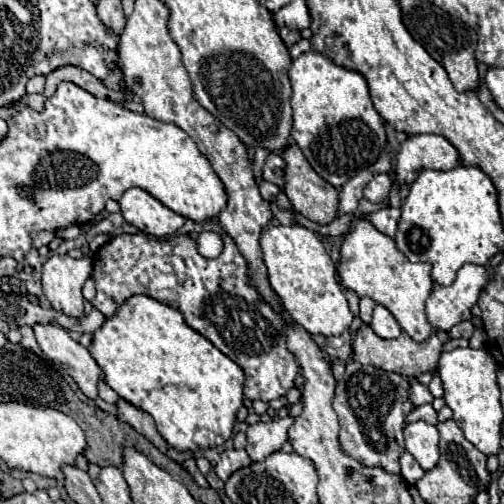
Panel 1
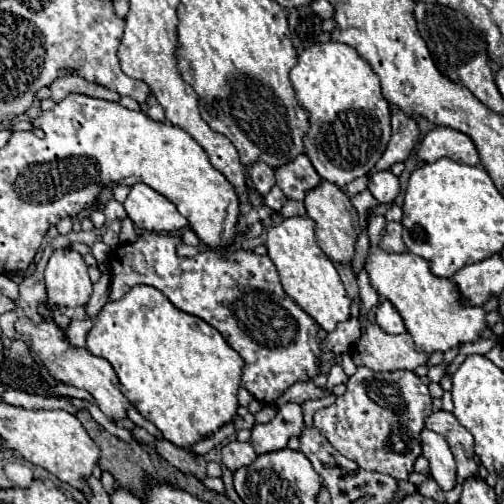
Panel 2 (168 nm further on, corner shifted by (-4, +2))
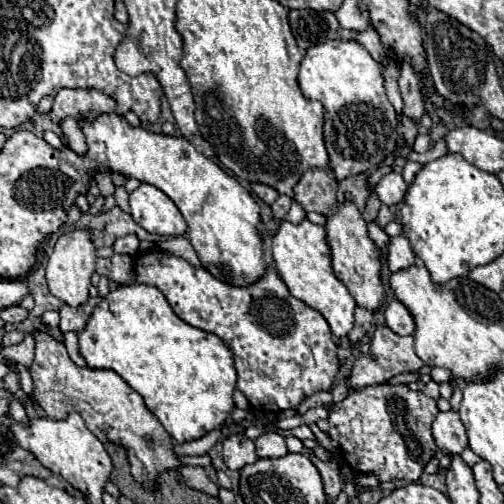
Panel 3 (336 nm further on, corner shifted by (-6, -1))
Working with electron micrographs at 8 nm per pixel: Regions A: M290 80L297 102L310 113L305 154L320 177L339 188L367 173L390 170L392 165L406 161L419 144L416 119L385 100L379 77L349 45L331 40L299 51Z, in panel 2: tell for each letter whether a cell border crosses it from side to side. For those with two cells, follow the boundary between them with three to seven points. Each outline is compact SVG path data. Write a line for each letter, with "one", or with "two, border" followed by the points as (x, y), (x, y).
A: two, border (391, 106), (390, 139), (385, 151), (370, 170), (370, 173)

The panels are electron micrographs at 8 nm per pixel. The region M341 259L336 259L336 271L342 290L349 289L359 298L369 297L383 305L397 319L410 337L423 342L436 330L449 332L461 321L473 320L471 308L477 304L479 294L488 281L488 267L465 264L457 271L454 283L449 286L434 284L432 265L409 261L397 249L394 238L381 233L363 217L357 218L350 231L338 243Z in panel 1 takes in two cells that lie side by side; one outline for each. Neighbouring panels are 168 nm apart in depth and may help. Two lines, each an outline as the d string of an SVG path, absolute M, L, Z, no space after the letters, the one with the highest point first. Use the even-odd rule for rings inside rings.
M363 217L357 218L350 231L343 235L338 243L341 259L336 259L336 271L339 274L339 284L342 290L349 289L359 298L369 297L375 304L383 305L397 319L410 337L417 342L423 342L436 333L425 314L425 305L434 282L431 278L432 265L409 261L397 249L394 238L381 233Z
M465 264L457 271L454 283L449 286L436 284L431 290L425 305L425 314L429 324L440 331L449 332L454 325L461 321L473 320L471 308L477 304L479 294L488 281L488 267L473 264Z

